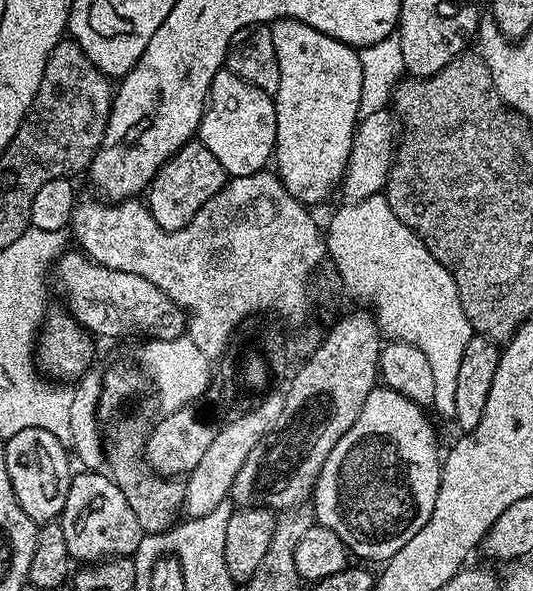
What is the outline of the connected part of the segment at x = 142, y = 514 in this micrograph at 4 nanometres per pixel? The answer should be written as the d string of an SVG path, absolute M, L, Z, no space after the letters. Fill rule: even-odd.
M104 434L101 444L103 454L107 457L109 477L117 484L117 488L121 488L121 492L125 492L125 500L129 500L129 508L133 508L133 516L137 516L143 531L151 536L164 533L176 521L175 513L180 513L184 483L163 476L143 478L139 456L145 448L139 444L139 434L135 434L135 438L131 438L131 434L127 434L127 438L123 438L123 434L119 434L119 438L115 438L115 434Z

